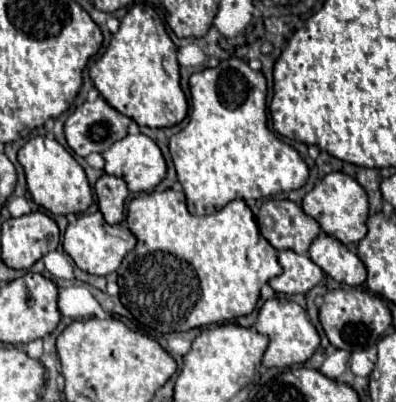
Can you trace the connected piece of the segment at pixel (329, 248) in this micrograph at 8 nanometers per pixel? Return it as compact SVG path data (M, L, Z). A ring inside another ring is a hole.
M319 233L309 247L309 257L313 263L319 263L323 273L333 277L339 283L359 287L365 283L367 269L361 259L349 251L343 243L327 233Z

